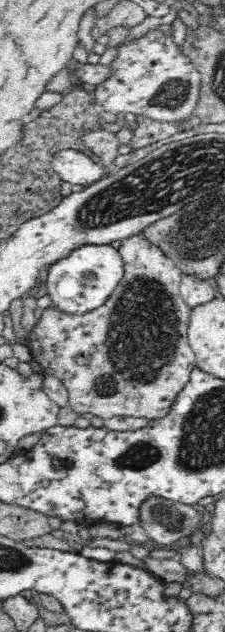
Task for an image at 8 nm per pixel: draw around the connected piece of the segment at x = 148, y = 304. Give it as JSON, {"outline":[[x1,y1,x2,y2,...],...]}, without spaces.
{"outline":[[143,235,132,236,131,239,124,240,119,248,120,255,124,260,125,274,121,279,120,286,113,291,111,298,99,307,96,311,88,312,87,315,75,316,65,315,57,311,47,308,39,322,32,328,28,334,28,347,35,362,42,368,45,374,51,374,55,378,59,378,68,390,68,404,72,410,79,415,85,412,90,412,94,416,99,416,103,419,113,418,115,416,127,414,129,416,144,416,145,418,153,419,159,416,165,416,169,412,169,408,176,399,176,396,181,392,181,389,189,382,190,374,196,367,196,354,191,348,188,339,188,328,190,325,190,316,192,314,192,307,189,306,183,297,180,295,180,284,182,276,180,268,177,268,175,261,163,254,157,247,153,247]]}

